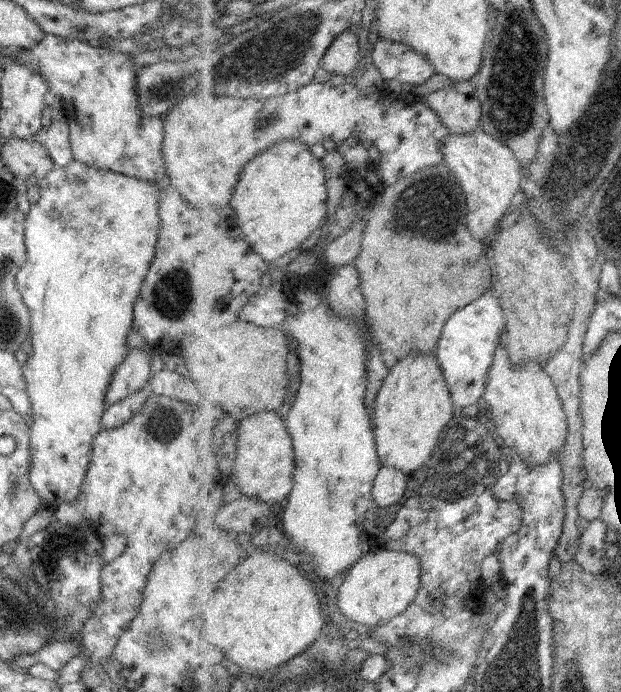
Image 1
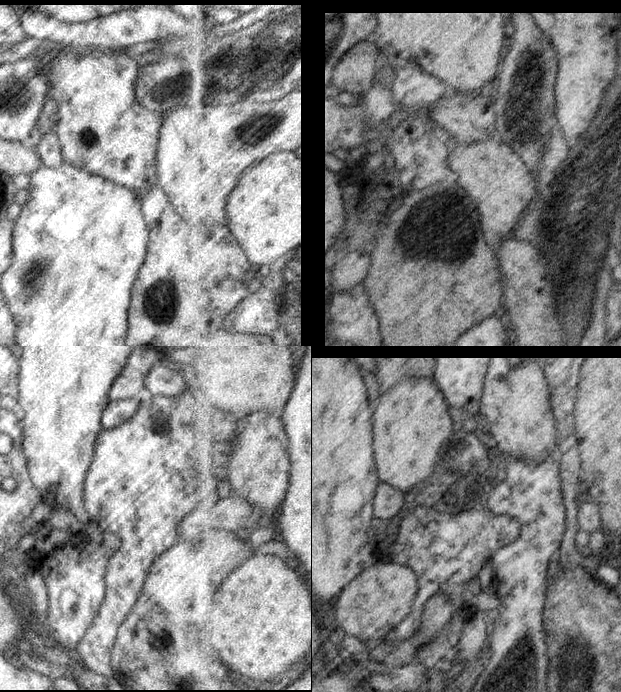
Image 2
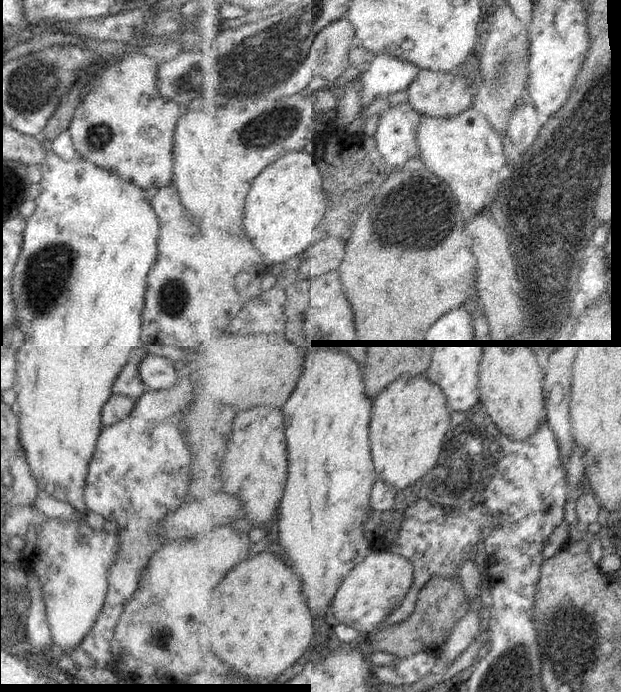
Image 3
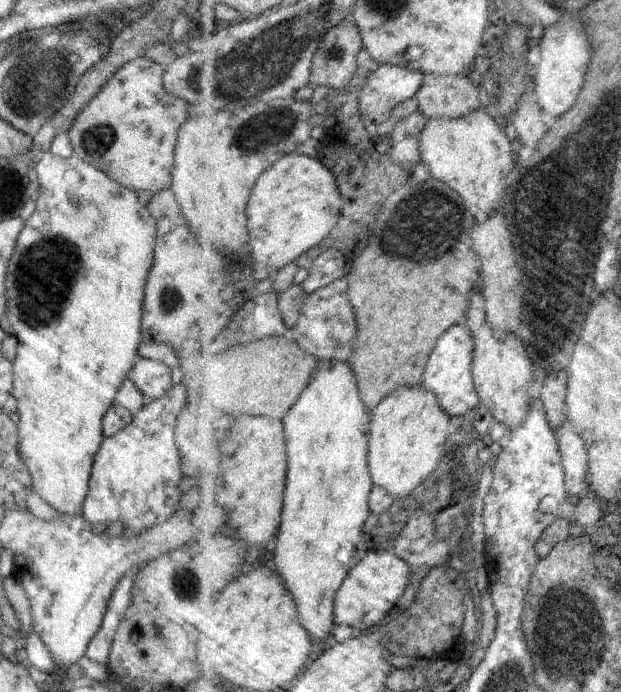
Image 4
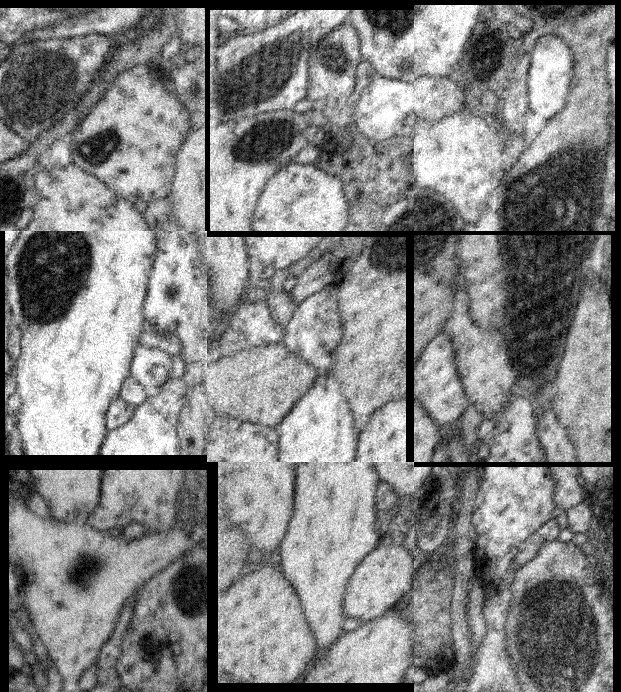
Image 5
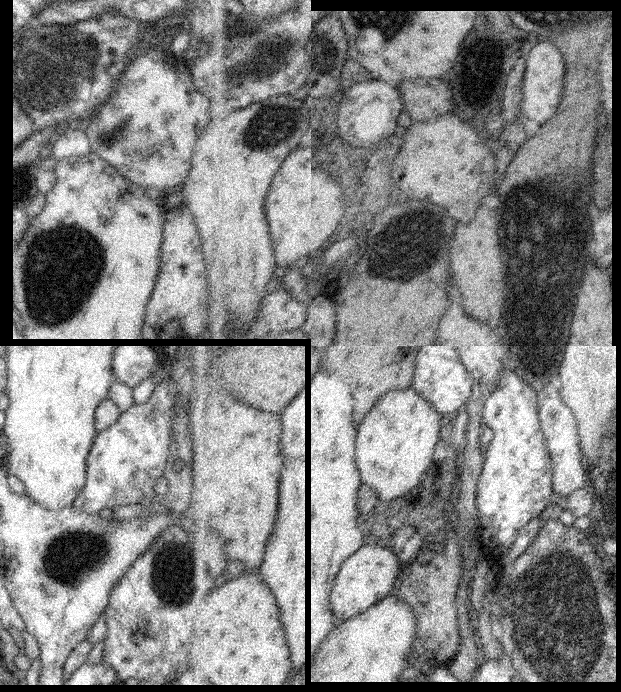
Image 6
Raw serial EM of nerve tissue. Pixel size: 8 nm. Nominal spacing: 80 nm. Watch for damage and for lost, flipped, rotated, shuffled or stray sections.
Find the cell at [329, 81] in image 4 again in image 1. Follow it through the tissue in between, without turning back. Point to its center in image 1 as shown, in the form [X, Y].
[344, 54]

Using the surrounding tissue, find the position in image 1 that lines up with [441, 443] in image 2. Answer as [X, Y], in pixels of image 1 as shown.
[440, 432]

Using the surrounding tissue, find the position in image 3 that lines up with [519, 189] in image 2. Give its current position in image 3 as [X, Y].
[495, 171]

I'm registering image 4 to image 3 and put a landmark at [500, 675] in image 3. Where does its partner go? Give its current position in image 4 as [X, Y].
[500, 674]

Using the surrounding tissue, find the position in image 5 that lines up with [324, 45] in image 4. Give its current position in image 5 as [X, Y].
[327, 55]

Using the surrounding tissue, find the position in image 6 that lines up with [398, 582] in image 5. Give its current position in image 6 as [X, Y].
[383, 581]

